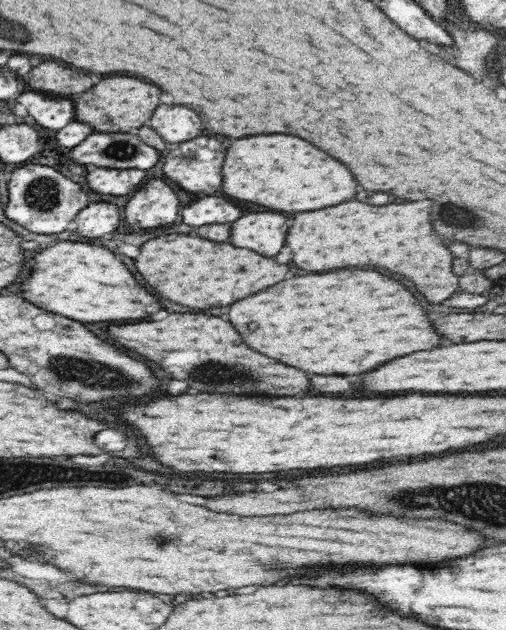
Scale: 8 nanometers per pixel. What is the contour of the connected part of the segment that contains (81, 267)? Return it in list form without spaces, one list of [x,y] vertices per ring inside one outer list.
[[[61,240],[37,252],[31,262],[31,272],[27,278],[23,278],[19,290],[25,300],[35,302],[35,306],[47,312],[55,312],[79,322],[119,322],[143,320],[161,308],[161,304],[135,280],[129,268],[121,264],[107,248]]]

